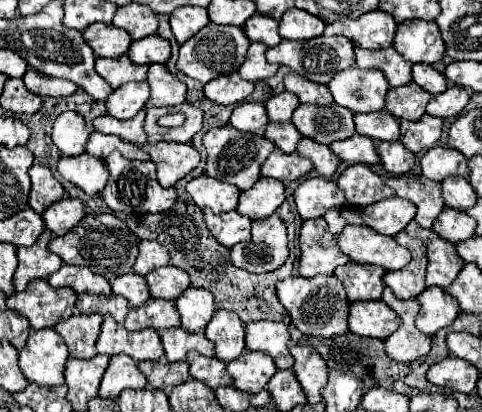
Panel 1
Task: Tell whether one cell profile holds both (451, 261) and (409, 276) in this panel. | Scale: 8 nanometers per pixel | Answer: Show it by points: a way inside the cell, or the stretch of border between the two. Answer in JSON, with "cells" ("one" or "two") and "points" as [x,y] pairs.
{"cells":"two","points":[[405,231],[410,237],[421,240],[426,246],[428,258],[425,274],[426,287]]}

